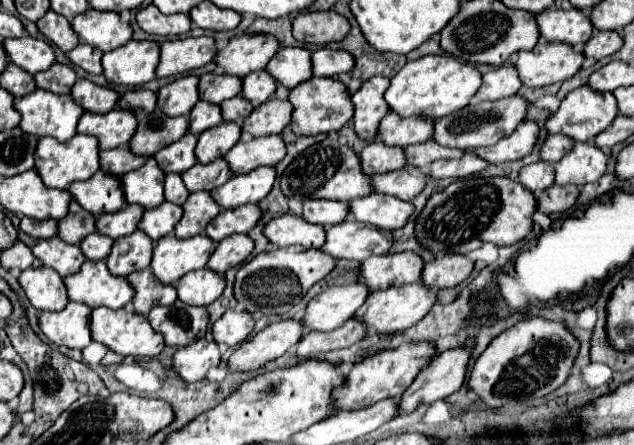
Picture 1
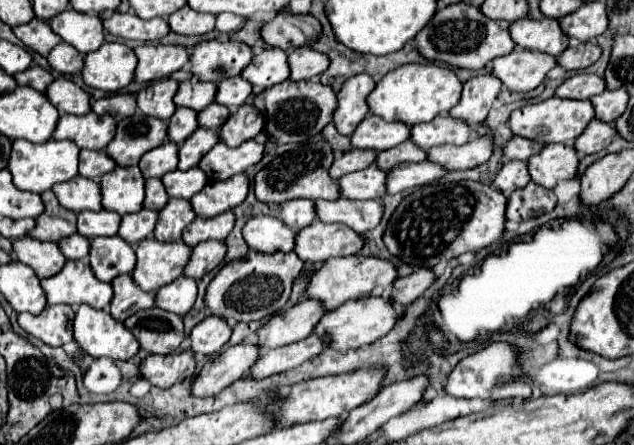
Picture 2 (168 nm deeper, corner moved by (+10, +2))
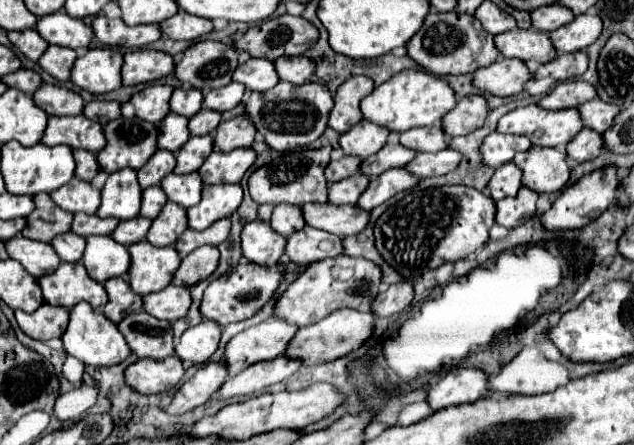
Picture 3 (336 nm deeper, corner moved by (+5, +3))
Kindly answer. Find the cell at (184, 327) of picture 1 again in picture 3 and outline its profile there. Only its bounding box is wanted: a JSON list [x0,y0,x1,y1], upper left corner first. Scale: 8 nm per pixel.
[119,311,175,359]

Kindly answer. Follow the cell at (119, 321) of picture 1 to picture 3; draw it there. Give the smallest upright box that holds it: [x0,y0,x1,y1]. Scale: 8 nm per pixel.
[61,303,131,365]

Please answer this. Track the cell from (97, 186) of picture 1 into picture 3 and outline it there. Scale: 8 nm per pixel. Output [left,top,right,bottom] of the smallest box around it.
[51,177,101,213]

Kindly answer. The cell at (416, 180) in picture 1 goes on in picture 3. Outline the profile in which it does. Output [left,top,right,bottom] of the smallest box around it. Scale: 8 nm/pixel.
[329,173,369,205]

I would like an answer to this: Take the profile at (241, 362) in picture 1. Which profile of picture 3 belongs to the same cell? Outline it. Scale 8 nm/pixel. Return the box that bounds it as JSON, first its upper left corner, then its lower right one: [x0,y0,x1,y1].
[165,361,229,415]

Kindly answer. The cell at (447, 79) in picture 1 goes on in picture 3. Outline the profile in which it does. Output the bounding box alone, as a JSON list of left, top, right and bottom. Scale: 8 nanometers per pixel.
[361,69,457,133]

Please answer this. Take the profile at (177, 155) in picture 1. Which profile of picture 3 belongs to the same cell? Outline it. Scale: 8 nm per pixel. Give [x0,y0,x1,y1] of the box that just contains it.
[139,149,175,189]

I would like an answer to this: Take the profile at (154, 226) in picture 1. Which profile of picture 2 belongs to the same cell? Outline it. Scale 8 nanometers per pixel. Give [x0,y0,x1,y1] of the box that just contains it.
[118,208,158,244]

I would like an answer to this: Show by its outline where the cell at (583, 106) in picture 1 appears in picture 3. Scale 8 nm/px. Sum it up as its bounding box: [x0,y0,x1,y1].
[497,105,583,147]

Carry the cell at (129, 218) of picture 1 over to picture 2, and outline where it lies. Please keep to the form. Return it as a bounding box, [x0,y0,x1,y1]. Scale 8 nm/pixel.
[78,210,120,240]

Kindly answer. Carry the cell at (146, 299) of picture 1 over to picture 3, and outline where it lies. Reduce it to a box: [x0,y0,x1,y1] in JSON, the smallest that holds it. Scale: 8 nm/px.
[103,277,143,323]

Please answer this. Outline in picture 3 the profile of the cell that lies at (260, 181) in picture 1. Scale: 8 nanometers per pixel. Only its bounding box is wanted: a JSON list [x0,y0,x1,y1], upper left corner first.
[189,185,243,231]

